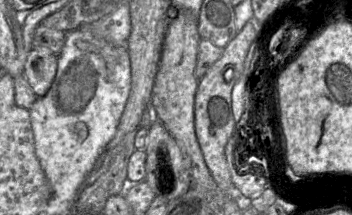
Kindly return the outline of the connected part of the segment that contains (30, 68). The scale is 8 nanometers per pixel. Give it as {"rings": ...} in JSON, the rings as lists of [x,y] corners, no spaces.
{"rings":[[[33,46],[29,52],[24,76],[38,97],[44,96],[50,89],[56,76],[58,55],[43,46]]]}

